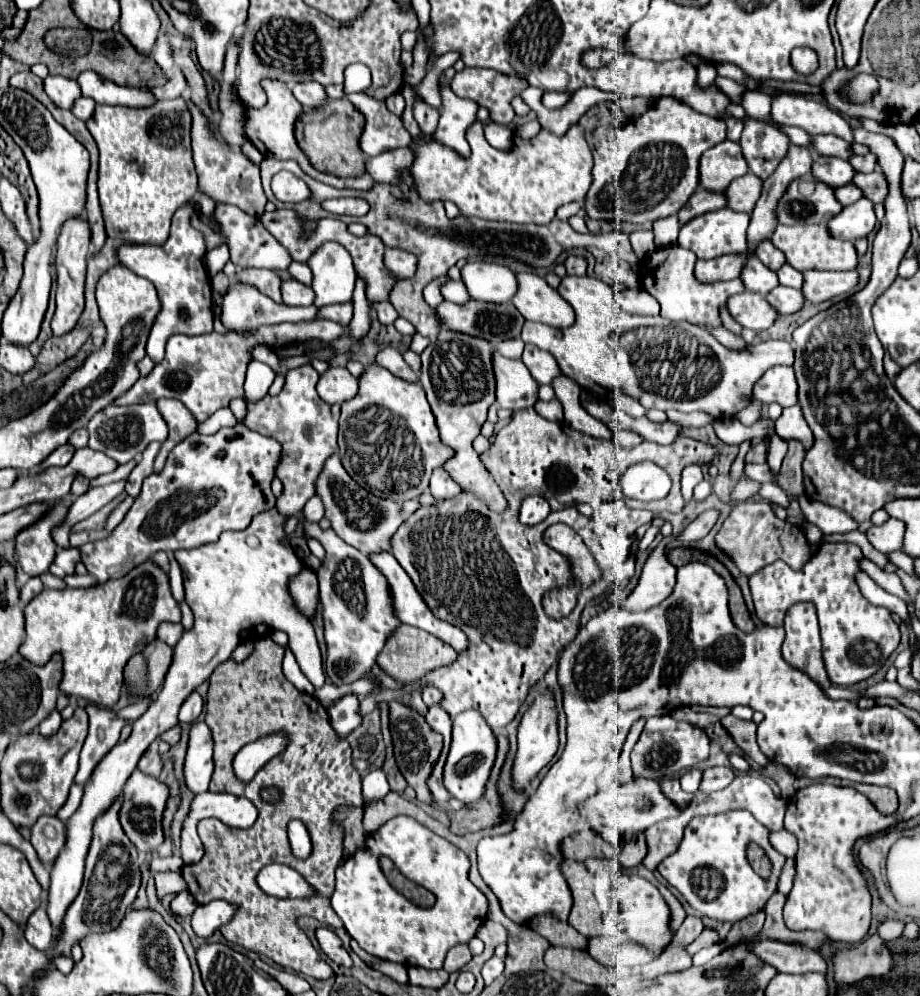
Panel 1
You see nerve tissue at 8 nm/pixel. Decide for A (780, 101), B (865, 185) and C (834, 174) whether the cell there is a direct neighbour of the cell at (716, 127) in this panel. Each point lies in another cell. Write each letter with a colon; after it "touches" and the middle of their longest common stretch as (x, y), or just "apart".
A: apart
B: apart
C: apart

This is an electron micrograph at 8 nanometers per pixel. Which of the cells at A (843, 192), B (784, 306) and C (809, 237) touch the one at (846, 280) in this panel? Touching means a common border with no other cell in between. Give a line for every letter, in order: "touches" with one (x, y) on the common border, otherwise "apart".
A: apart
B: touches (802, 296)
C: touches (828, 270)

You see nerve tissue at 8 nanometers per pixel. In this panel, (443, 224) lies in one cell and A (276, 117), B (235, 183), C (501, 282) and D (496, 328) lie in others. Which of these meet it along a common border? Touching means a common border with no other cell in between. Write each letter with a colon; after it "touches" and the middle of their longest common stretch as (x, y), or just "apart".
A: touches (315, 178)
B: touches (261, 184)
C: touches (480, 258)
D: touches (436, 319)

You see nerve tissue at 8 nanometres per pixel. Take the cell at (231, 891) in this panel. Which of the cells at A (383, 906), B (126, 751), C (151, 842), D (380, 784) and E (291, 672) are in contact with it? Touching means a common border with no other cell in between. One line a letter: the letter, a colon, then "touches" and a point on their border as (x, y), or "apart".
A: touches (330, 896)
B: touches (217, 666)
C: apart
D: touches (361, 793)
E: touches (290, 681)

